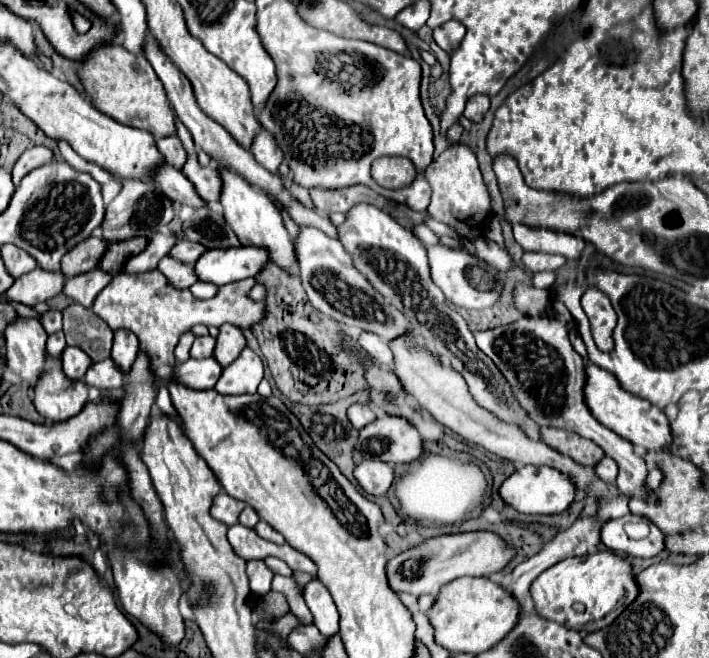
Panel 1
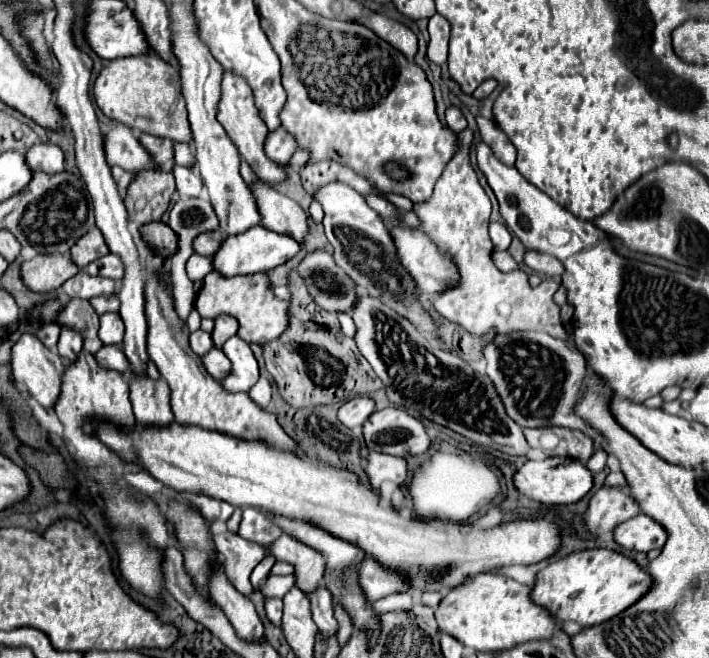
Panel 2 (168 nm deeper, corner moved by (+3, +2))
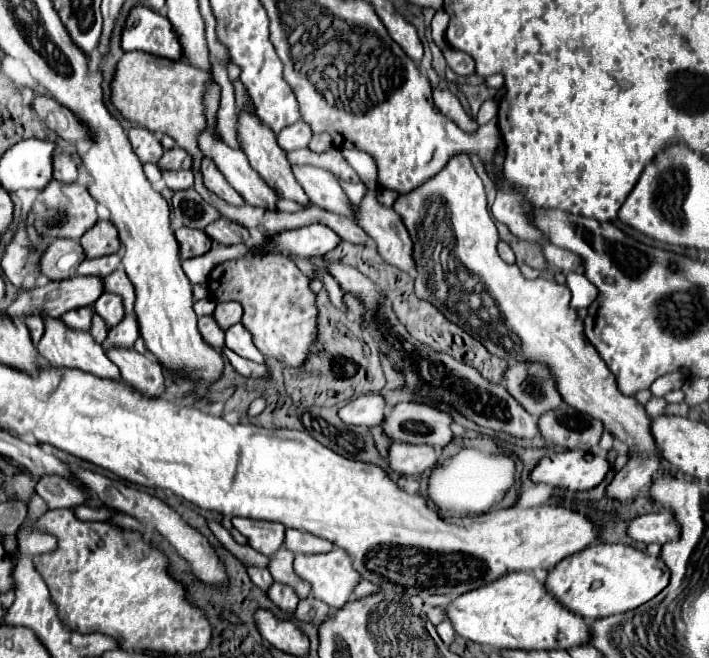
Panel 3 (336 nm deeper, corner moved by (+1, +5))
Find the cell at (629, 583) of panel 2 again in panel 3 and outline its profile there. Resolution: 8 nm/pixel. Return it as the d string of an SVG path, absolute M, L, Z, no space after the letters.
M595 544L573 556L563 558L549 570L545 588L567 610L589 618L605 618L627 612L649 602L669 584L669 570L661 558L649 558L643 552L623 544Z

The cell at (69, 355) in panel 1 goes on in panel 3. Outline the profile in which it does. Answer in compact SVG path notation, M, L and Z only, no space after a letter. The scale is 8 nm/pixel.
M89 306L85 308L77 308L77 310L69 310L67 314L61 316L61 320L69 326L69 328L75 328L75 330L89 330L91 328L91 314L93 310Z

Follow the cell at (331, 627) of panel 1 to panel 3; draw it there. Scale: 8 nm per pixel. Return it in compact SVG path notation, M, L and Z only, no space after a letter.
M287 528L285 548L293 554L325 554L325 552L333 550L333 544L329 540L323 540L309 532Z

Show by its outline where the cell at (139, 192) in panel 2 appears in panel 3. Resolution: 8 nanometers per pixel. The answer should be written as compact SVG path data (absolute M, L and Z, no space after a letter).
M177 146L173 150L167 150L163 158L157 162L159 170L181 170L191 168L191 156L185 150L179 150Z

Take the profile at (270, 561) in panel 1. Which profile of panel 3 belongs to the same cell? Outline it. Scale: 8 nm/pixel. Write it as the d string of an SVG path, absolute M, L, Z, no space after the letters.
M335 548L335 550L327 552L327 554L295 556L293 570L295 570L295 574L299 578L305 578L313 586L313 596L317 600L329 604L333 610L341 610L345 604L349 604L353 600L355 586L361 582L359 572L353 568L351 556L345 550L341 550L341 548Z

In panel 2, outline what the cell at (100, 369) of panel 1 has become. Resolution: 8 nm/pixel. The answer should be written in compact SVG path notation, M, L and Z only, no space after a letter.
M103 345L95 353L95 357L107 369L115 369L119 373L125 373L125 369L129 369L129 361L127 361L121 345Z

